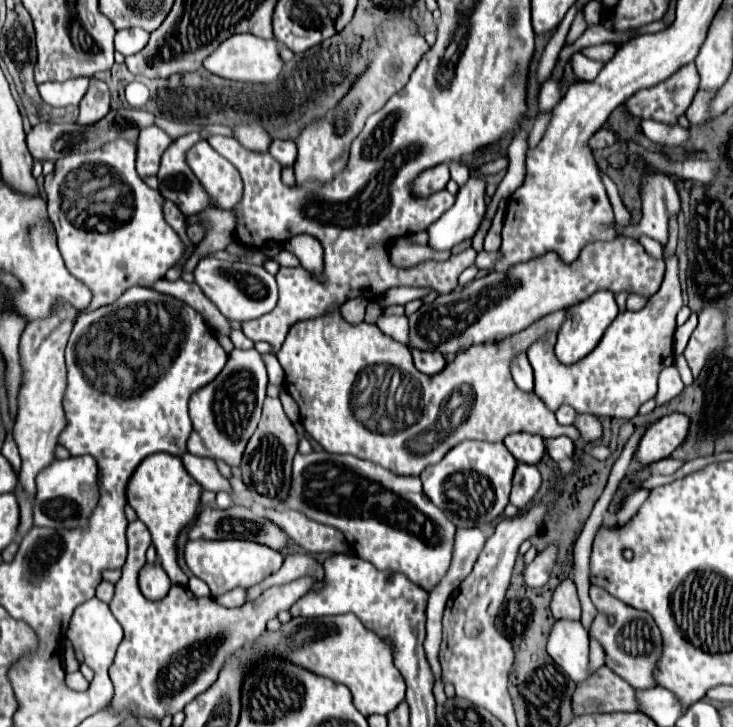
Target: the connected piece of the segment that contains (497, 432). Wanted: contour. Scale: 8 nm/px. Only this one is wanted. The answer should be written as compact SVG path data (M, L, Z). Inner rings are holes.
M340 306L330 308L330 312L320 318L294 324L276 356L286 372L286 392L298 404L306 432L326 452L354 454L362 460L380 464L398 476L420 476L426 466L440 462L446 452L462 440L502 442L508 434L528 432L538 434L544 440L566 434L574 444L578 444L578 428L558 424L556 416L550 414L542 400L538 400L534 392L522 392L510 374L512 360L542 336L558 332L568 310L570 308L562 308L546 314L526 330L500 342L478 344L470 346L466 352L458 352L456 360L438 376L418 372L412 362L410 348L386 336L376 324L346 322L340 314ZM462 384L474 394L472 410L466 422L462 422L462 428L450 432L448 420L446 436L446 422L440 422L442 418L438 416ZM478 412L480 428L468 424L468 420ZM430 432L438 438L434 448L410 448L410 440Z

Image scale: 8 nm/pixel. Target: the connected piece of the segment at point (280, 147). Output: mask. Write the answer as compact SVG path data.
M274 140L274 144L270 144L270 156L274 160L280 162L282 168L286 166L294 166L296 162L296 156L298 156L298 150L296 150L296 144L292 140Z

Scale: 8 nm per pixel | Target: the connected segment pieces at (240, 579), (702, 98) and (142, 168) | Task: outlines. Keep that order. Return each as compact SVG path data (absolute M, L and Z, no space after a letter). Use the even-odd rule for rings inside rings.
M192 540L184 548L184 558L192 574L210 586L212 596L222 596L238 586L256 586L270 574L278 572L284 562L284 556L280 552L274 552L272 548L248 540Z
M698 92L694 96L694 102L686 110L690 124L702 124L702 120L706 120L706 104L712 100L712 96L714 96L714 92Z
M148 126L148 128L140 130L138 160L136 160L136 170L138 170L140 178L158 174L160 158L164 154L164 150L170 146L170 142L172 142L172 138L158 126Z

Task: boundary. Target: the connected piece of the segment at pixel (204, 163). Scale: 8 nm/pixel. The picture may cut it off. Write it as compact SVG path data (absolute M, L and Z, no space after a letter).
M200 140L194 144L186 160L218 208L230 210L242 200L244 188L238 170L224 156L214 152L208 142Z

